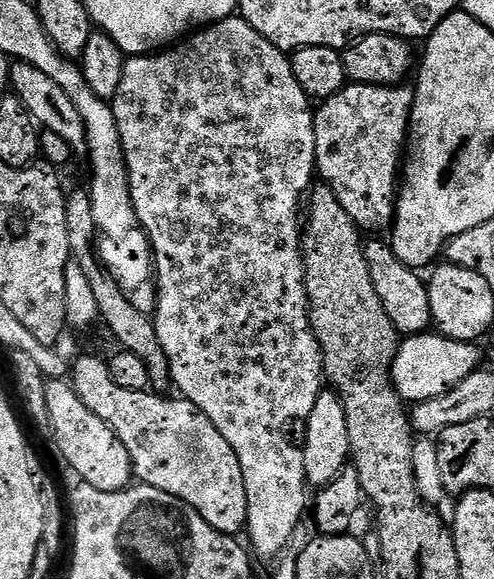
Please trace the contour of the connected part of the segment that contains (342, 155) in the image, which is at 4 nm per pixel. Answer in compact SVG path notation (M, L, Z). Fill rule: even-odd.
M347 84L336 95L317 106L314 115L316 131L316 173L340 199L340 207L348 211L359 230L386 229L394 223L394 206L398 204L400 166L408 145L410 112L414 109L413 88L401 85Z

